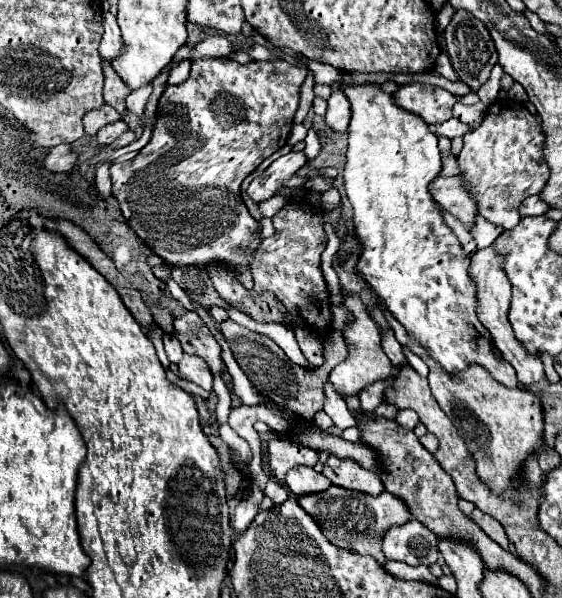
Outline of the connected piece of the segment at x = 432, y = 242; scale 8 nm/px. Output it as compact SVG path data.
M343 75L339 79L339 89L351 103L349 149L343 177L347 197L355 213L355 231L363 243L363 253L357 263L359 273L367 279L367 283L375 289L385 307L407 329L407 333L417 337L447 373L467 369L471 363L477 363L505 387L517 387L515 369L503 357L493 353L493 339L477 319L475 285L467 271L471 261L463 255L455 233L445 225L439 205L433 201L427 189L441 171L437 135L429 131L429 125L421 121L421 117L397 107L391 95L383 93L373 83L353 83Z

